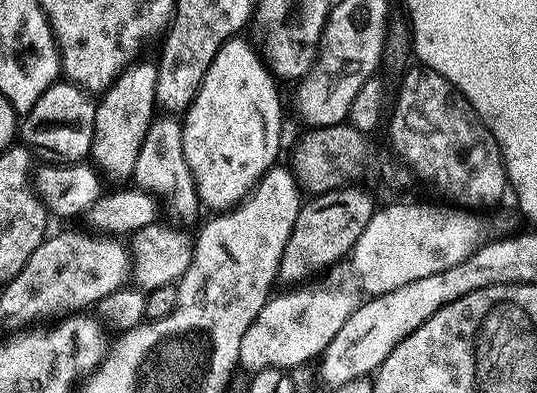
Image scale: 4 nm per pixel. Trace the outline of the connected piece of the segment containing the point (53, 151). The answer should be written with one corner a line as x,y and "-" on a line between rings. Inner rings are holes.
68,82
52,84
49,89
31,106
29,112
24,113
19,124
19,136
24,147
28,148
34,157
42,156
42,161
50,164
79,164
93,151
93,131
95,130
95,110
97,109
94,97
83,88

